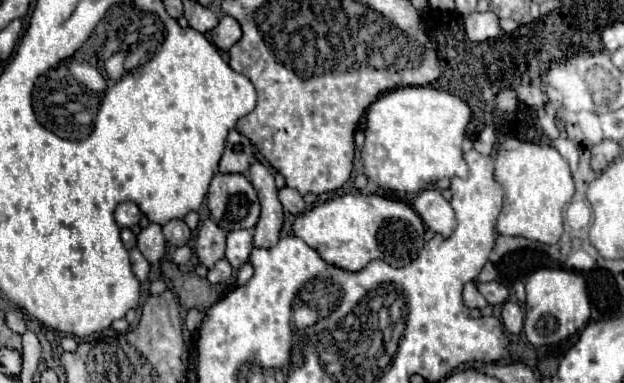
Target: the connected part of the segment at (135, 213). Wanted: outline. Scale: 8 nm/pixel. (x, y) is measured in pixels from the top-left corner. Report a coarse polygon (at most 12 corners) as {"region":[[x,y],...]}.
{"region":[[134,202],[116,206],[114,218],[120,228],[140,222],[140,208]]}

